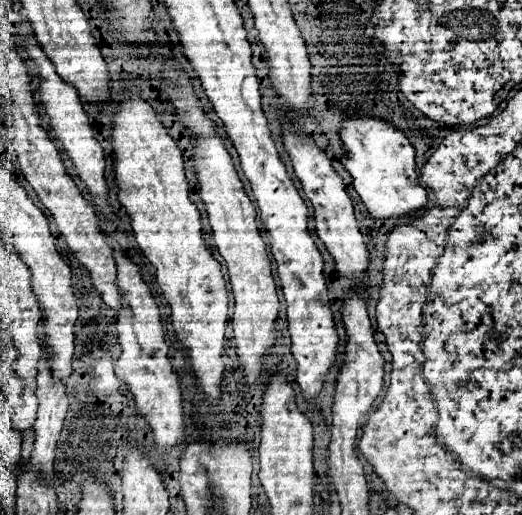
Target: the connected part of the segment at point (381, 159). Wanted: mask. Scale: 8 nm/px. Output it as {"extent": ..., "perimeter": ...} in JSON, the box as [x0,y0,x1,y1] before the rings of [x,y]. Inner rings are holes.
{"extent":[339,115,427,219],"perimeter":[[[351,115],[349,119],[345,119],[341,123],[339,137],[343,141],[343,151],[345,151],[341,163],[353,177],[353,187],[373,217],[387,219],[387,217],[409,215],[409,213],[419,211],[427,203],[427,191],[419,185],[417,173],[415,173],[415,149],[397,127],[393,127],[391,123],[387,123],[379,117]]]}

